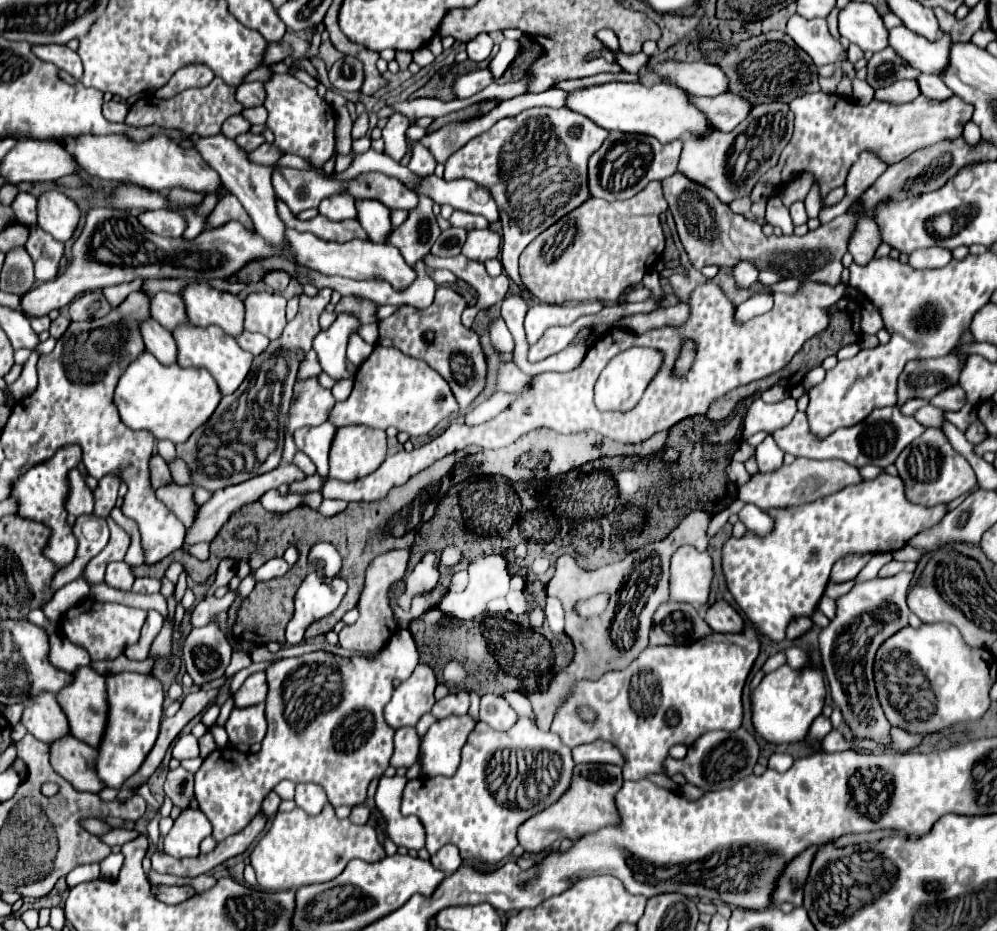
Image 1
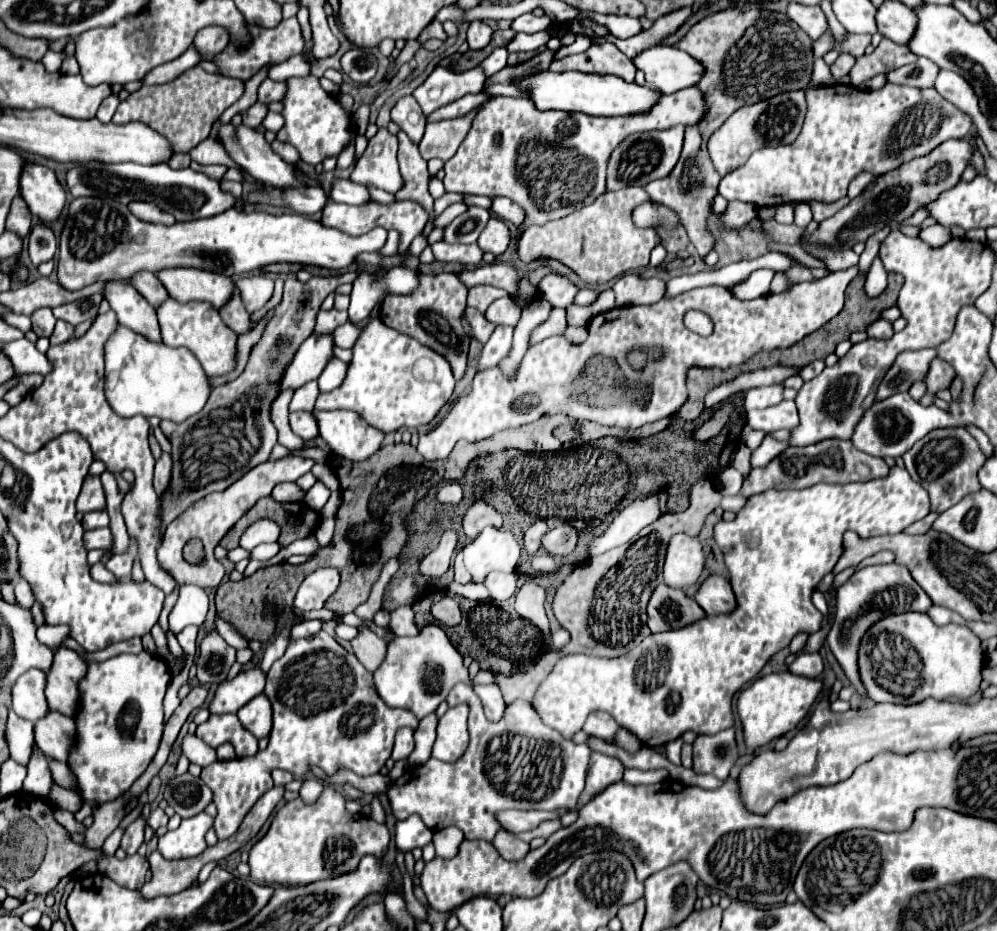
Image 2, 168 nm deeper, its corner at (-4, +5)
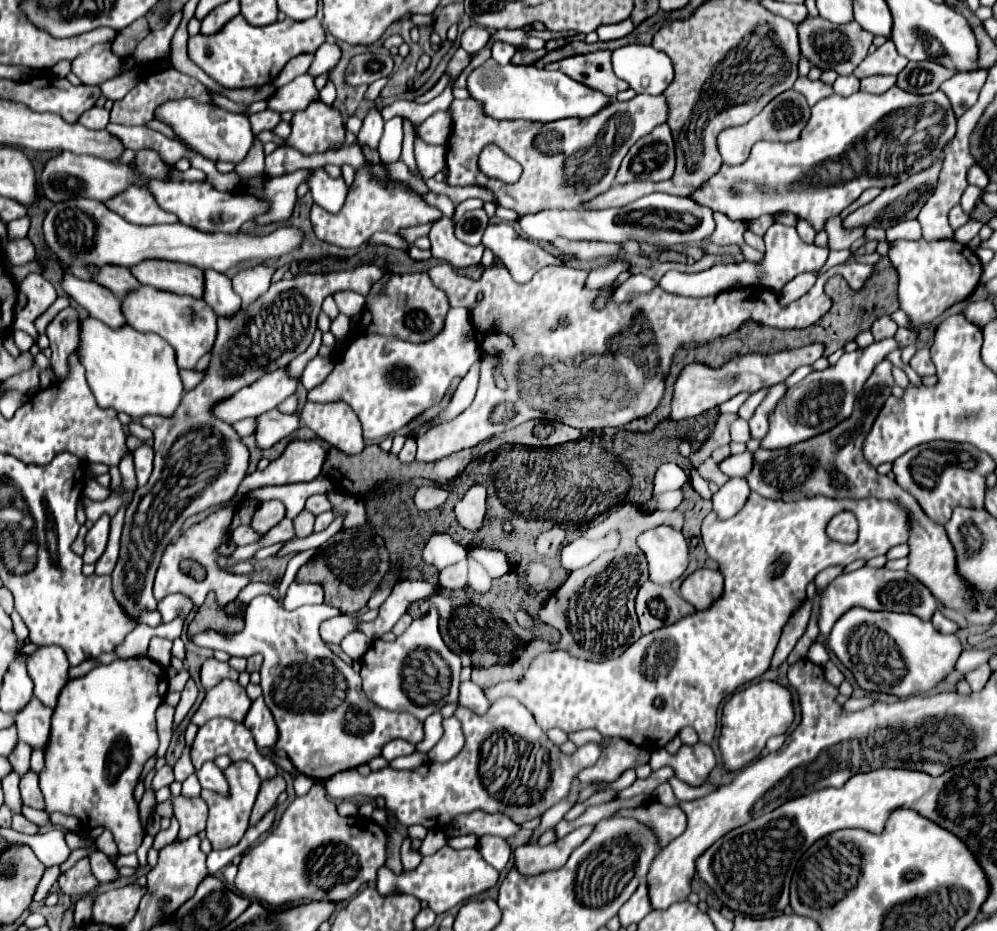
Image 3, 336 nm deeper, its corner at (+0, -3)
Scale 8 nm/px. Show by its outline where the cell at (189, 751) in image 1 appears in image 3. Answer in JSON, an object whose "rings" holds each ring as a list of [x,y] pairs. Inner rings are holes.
{"rings":[[[206,762],[206,764],[204,764],[200,770],[196,770],[194,774],[198,776],[202,788],[208,788],[208,790],[214,790],[214,792],[226,792],[226,788],[228,788],[222,770],[216,768],[214,762]]]}

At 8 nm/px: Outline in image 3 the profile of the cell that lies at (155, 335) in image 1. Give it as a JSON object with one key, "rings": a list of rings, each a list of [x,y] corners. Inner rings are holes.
{"rings":[[[66,274],[62,278],[64,292],[76,300],[90,316],[102,320],[110,328],[122,328],[126,316],[122,316],[122,300],[116,298],[108,288],[102,288],[98,282],[88,282]]]}

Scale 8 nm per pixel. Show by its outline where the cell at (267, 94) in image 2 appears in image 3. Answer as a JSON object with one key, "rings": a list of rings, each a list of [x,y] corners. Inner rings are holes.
{"rings":[[[302,74],[294,78],[290,84],[278,88],[268,98],[268,110],[296,112],[296,110],[304,110],[316,98],[318,98],[318,90],[314,86],[314,78],[310,74]]]}

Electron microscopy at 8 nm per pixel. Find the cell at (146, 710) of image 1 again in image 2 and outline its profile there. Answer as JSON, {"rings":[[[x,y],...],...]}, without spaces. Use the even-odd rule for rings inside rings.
{"rings":[[[142,650],[140,654],[118,654],[106,662],[88,664],[86,676],[78,682],[78,708],[74,712],[76,742],[68,754],[68,768],[76,778],[76,790],[84,802],[104,804],[122,796],[146,770],[162,738],[162,700],[172,680],[166,660]]]}

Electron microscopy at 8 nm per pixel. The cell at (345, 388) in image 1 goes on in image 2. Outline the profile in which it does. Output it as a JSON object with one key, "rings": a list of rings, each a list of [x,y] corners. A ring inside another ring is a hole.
{"rings":[[[334,356],[334,360],[330,360],[326,364],[326,368],[322,370],[322,374],[318,378],[318,386],[324,390],[332,390],[338,386],[338,382],[342,382],[344,374],[346,374],[346,362],[342,362]]]}

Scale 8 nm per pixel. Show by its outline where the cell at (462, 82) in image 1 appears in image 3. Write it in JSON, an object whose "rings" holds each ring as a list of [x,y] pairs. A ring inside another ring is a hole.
{"rings":[[[496,42],[492,46],[492,58],[498,60],[498,64],[510,64],[510,58],[514,56],[514,52],[516,52],[516,46],[506,42]]]}

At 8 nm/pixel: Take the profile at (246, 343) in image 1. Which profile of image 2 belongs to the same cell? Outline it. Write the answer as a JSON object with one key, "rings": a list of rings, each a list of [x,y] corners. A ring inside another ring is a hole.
{"rings":[[[234,288],[234,294],[218,312],[220,312],[222,320],[226,322],[226,326],[232,328],[236,334],[246,334],[250,330],[250,318],[248,318],[244,304],[242,304],[238,288]]]}

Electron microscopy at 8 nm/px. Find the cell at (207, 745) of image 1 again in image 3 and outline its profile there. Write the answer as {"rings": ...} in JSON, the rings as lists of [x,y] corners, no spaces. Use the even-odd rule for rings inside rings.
{"rings":[[[214,718],[210,722],[206,722],[204,726],[200,726],[196,738],[194,738],[194,744],[192,744],[192,762],[194,762],[194,768],[200,768],[204,762],[208,760],[214,760],[222,754],[226,754],[232,762],[238,762],[238,760],[248,760],[250,764],[254,764],[258,776],[262,780],[270,780],[274,776],[278,776],[278,770],[276,770],[276,764],[268,758],[264,758],[258,748],[256,748],[256,742],[252,738],[252,734],[248,732],[248,728],[242,724],[242,722],[234,722],[234,720],[224,720],[224,718]]]}

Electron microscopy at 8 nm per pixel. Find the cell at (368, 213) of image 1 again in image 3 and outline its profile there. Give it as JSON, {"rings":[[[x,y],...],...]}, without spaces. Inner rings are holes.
{"rings":[[[316,168],[312,178],[308,180],[308,186],[318,206],[322,206],[328,212],[342,210],[342,204],[346,202],[346,196],[348,196],[348,186],[344,178],[334,180],[324,172],[324,168]]]}

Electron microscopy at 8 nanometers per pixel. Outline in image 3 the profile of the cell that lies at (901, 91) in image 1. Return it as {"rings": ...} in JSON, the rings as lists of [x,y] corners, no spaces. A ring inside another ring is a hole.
{"rings":[[[928,60],[908,62],[908,66],[900,72],[896,86],[912,94],[932,94],[944,80],[948,80],[954,74],[954,70],[948,70],[942,64],[934,64]]]}

